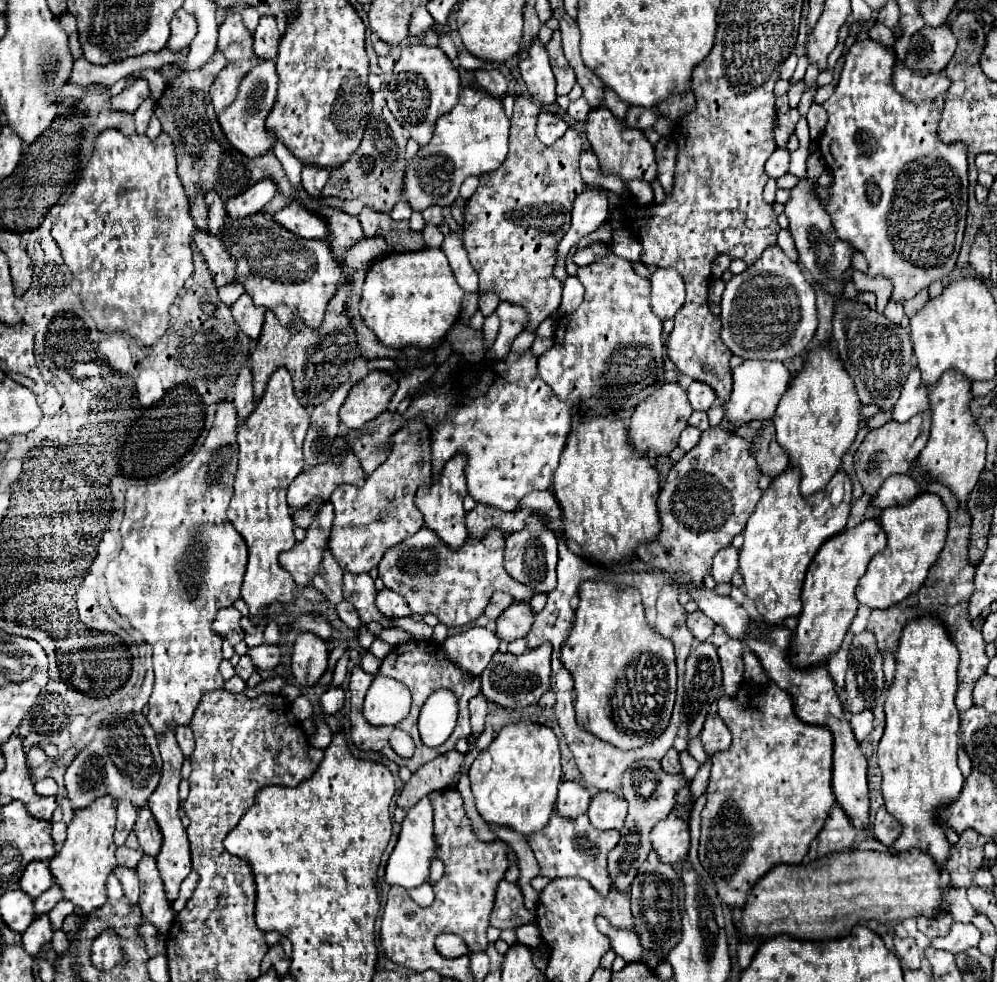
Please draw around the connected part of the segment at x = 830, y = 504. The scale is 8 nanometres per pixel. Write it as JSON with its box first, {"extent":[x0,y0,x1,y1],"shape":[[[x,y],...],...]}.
{"extent":[739,467,853,625],"shape":[[[789,467],[771,479],[771,485],[763,491],[755,513],[749,517],[743,531],[745,543],[739,553],[739,569],[743,573],[747,597],[755,603],[765,625],[781,625],[787,617],[797,617],[801,613],[799,593],[809,563],[831,535],[845,529],[853,493],[845,471],[837,471],[831,483],[839,481],[843,484],[837,484],[832,490],[825,487],[817,497],[801,497],[801,475],[797,467]]]}

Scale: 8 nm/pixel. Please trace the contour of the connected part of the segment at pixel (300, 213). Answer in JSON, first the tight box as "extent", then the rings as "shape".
{"extent":[273,201,327,239],"shape":[[[291,201],[287,207],[277,211],[273,215],[273,221],[277,225],[291,229],[291,233],[303,237],[303,239],[325,239],[327,237],[327,223],[317,217],[315,213],[309,213],[299,201]]]}

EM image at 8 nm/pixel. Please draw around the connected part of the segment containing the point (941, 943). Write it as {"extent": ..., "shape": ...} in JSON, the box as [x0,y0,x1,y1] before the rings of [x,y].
{"extent":[931,923,981,955],"shape":[[[955,923],[951,927],[951,931],[945,937],[937,937],[931,941],[931,945],[935,949],[943,949],[949,951],[953,955],[969,949],[969,947],[977,947],[981,939],[981,933],[975,929],[975,925],[971,923]]]}

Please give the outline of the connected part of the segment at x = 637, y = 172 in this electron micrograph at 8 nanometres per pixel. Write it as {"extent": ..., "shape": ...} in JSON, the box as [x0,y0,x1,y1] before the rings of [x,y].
{"extent":[587,105,657,183],"shape":[[[601,105],[601,109],[591,109],[591,113],[587,117],[587,139],[591,143],[593,153],[599,159],[601,171],[617,173],[625,183],[633,181],[633,179],[653,181],[657,177],[653,145],[647,141],[647,137],[639,129],[629,129],[605,105]]]}

